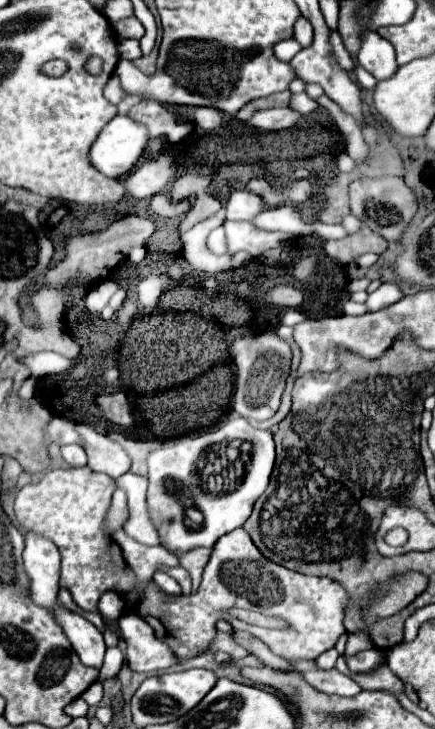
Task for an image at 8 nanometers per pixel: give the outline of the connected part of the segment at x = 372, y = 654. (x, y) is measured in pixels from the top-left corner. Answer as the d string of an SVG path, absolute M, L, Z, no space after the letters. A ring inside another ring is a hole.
M370 648L370 650L364 650L360 654L354 654L354 656L346 656L346 664L352 672L368 672L372 668L376 668L380 664L380 652L376 648Z

